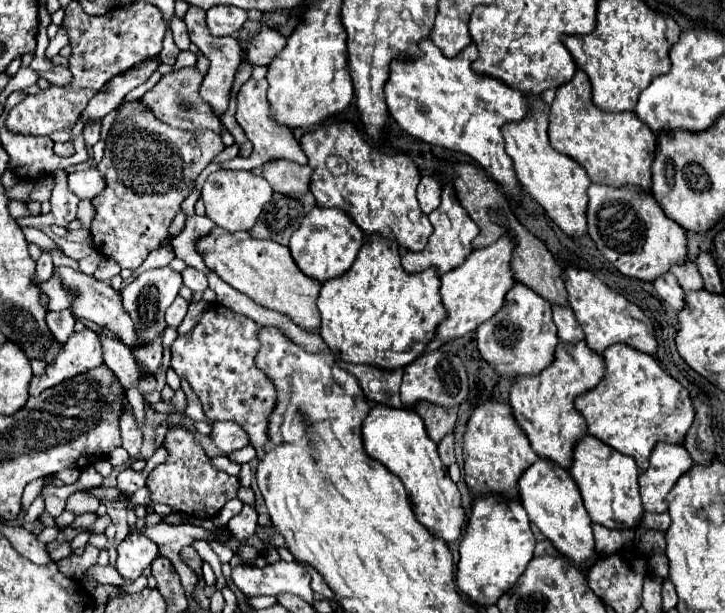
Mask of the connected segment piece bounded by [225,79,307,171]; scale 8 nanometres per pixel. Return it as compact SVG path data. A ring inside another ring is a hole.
M249 79L247 83L241 85L241 89L237 93L237 113L235 113L235 119L243 127L247 139L253 143L253 151L251 151L251 155L247 159L233 159L233 161L225 163L227 169L247 169L249 171L249 169L265 165L271 159L287 159L287 161L295 161L299 165L307 163L307 157L301 151L301 147L299 147L297 139L293 137L291 129L279 125L277 121L273 121L271 105L267 101L267 81L265 79L261 79L261 81Z

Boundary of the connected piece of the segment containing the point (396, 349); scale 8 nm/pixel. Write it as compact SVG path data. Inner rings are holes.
M367 235L363 247L357 253L355 263L343 275L329 279L321 287L317 307L321 311L321 337L333 349L333 353L347 363L369 363L381 369L403 367L415 361L427 343L433 339L435 327L445 319L445 309L441 305L441 279L437 267L427 271L407 273L401 265L399 243L395 239L385 239L383 235Z

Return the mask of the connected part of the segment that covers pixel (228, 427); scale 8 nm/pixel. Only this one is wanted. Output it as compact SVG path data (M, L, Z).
M221 421L221 423L213 423L213 431L209 435L209 439L223 451L223 453L231 453L235 449L241 449L245 445L249 445L249 437L247 433L233 421Z

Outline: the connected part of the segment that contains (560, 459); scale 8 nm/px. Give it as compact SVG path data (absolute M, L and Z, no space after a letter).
M559 341L555 349L555 361L537 375L517 375L511 387L509 403L519 427L527 433L533 451L539 457L551 459L557 465L569 469L573 461L575 443L587 433L585 417L575 409L575 397L593 389L605 375L603 355L589 349L585 341L567 343Z

